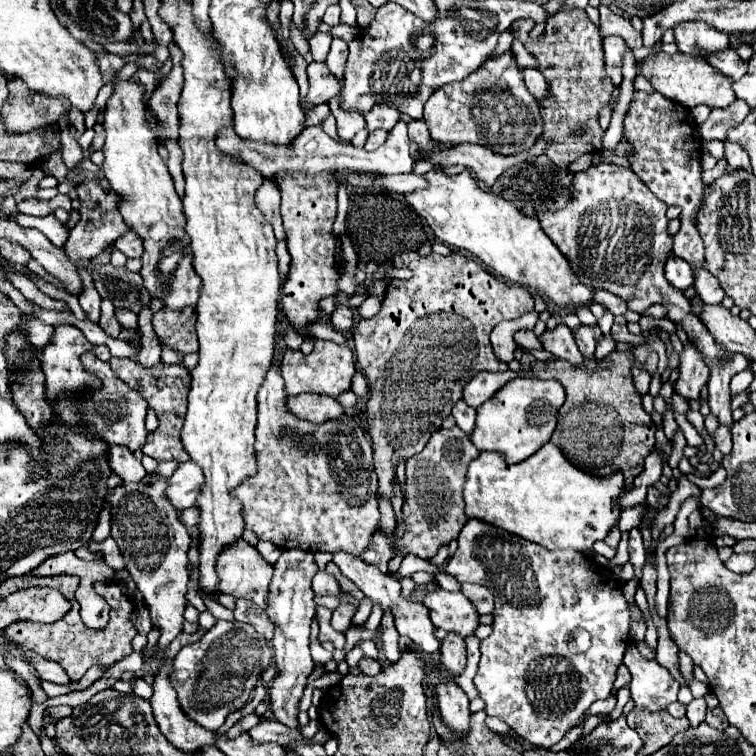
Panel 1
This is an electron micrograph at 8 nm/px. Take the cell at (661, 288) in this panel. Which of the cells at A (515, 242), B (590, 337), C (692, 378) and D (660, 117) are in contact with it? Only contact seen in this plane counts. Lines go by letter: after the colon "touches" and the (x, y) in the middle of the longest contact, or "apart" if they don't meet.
A: touches (563, 255)
B: apart
C: touches (704, 358)
D: touches (648, 187)

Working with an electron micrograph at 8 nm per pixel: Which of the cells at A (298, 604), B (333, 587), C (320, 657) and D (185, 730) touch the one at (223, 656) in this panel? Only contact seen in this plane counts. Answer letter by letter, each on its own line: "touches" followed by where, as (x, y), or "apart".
A: touches (272, 652)
B: apart
C: apart
D: touches (180, 707)

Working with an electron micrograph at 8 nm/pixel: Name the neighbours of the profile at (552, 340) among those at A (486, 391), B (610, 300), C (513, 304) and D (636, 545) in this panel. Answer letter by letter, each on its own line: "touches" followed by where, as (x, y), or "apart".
A: apart
B: apart
C: apart
D: apart

